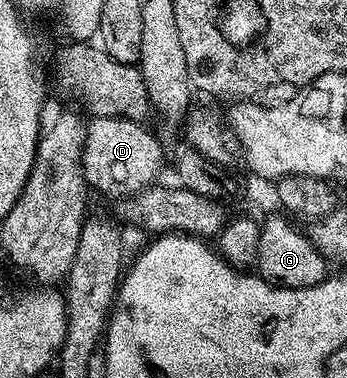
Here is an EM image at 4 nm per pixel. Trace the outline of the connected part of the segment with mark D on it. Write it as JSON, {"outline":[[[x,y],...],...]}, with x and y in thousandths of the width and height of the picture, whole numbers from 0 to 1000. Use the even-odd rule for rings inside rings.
{"outline":[[[288,315],[262,336],[256,362],[254,487],[308,516],[386,519],[438,492],[470,442],[464,368],[444,344],[421,347],[409,323],[386,315]]]}

